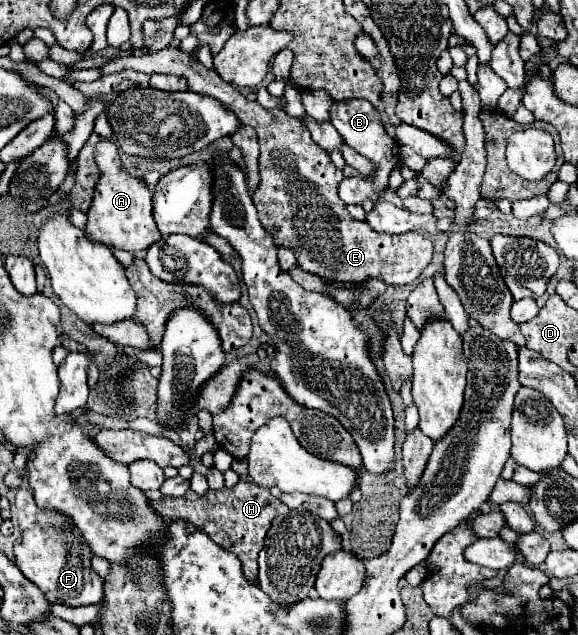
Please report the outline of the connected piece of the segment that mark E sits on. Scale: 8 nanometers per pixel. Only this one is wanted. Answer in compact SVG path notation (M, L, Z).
M163 48L155 54L143 56L127 54L105 62L99 66L99 70L101 74L119 74L123 70L135 70L143 74L183 74L189 82L189 90L223 102L241 124L253 126L261 148L261 182L253 194L259 220L273 236L277 246L293 250L303 270L323 278L335 278L339 282L381 278L387 284L411 284L431 262L433 242L429 238L417 232L405 232L397 236L375 232L367 222L351 218L351 214L345 210L345 202L337 194L343 172L335 168L329 154L321 146L315 146L311 132L299 118L291 118L279 108L267 110L259 102L247 100L229 82L223 82L215 70L207 70L205 66L191 62L189 54L177 48Z

